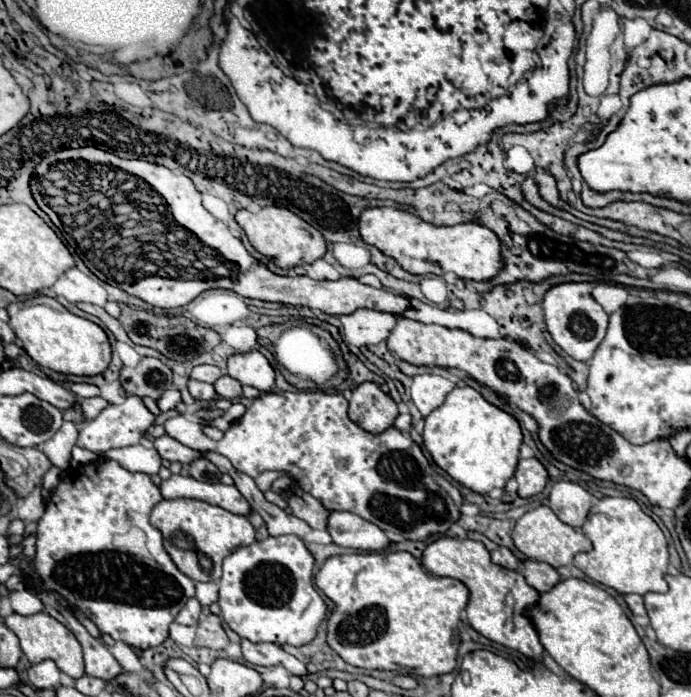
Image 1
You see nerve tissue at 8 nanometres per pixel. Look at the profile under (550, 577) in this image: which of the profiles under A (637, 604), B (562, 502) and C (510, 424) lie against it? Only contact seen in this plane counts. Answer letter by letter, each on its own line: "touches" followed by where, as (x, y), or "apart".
A: apart
B: apart
C: apart

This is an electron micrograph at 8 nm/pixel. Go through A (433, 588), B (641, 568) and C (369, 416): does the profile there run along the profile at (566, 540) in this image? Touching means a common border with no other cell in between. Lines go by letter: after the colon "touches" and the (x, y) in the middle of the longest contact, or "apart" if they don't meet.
A: apart
B: touches (589, 540)
C: apart

